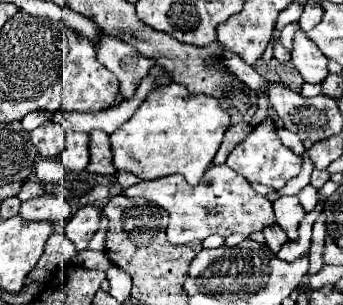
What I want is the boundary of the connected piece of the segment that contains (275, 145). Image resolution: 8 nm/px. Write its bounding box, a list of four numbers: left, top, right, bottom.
[226,117,302,189]

